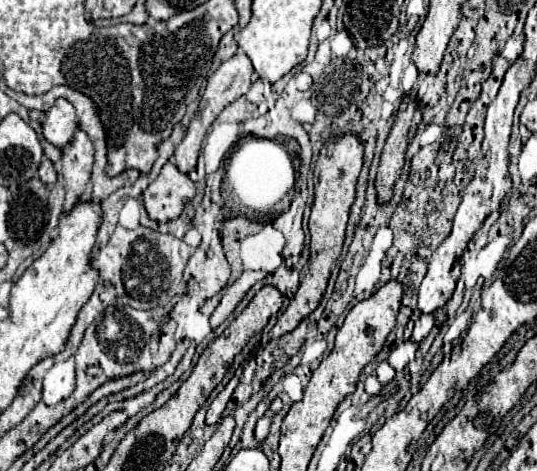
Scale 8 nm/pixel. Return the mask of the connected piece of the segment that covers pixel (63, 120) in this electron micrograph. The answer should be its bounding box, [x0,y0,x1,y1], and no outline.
[42,98,78,150]

